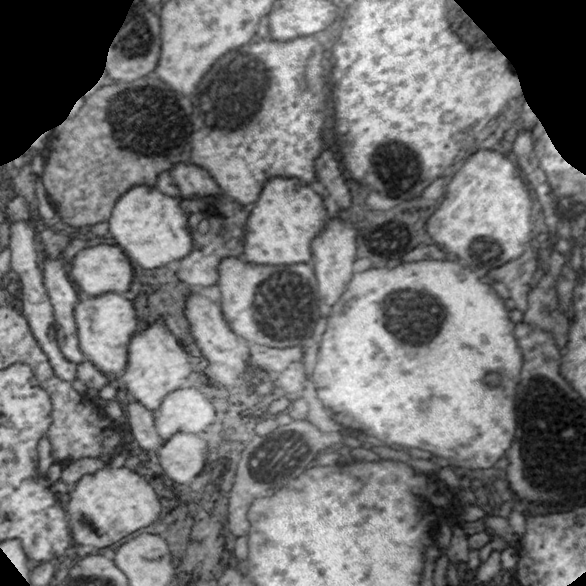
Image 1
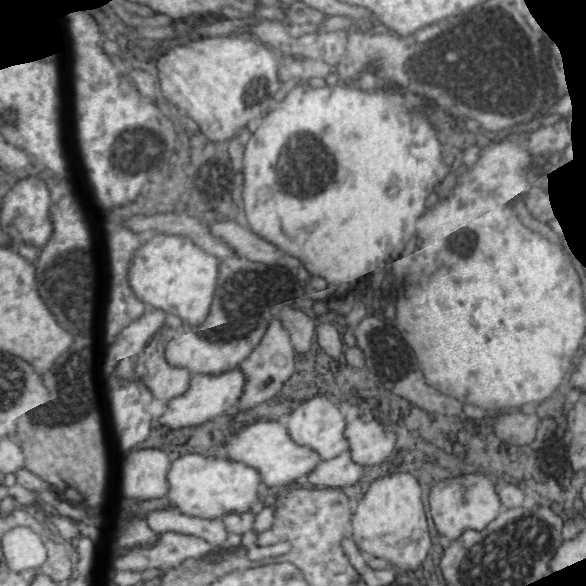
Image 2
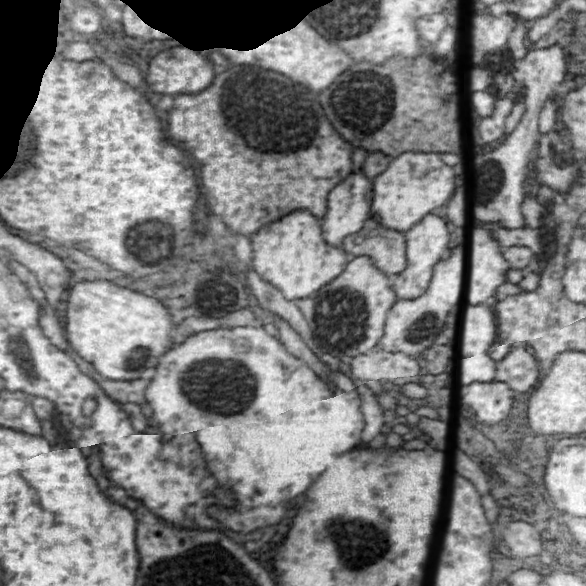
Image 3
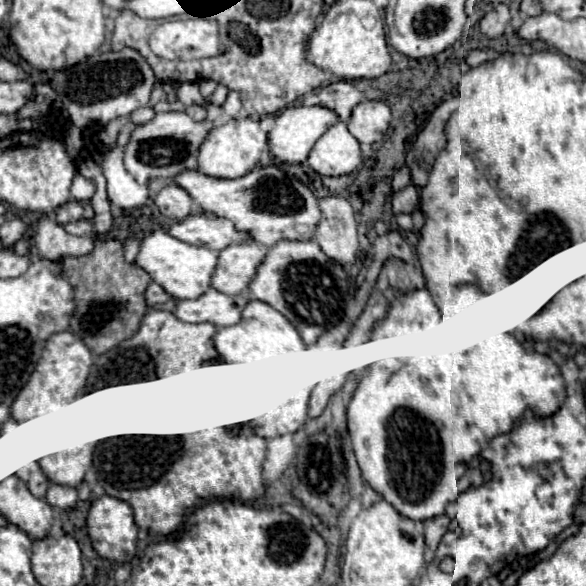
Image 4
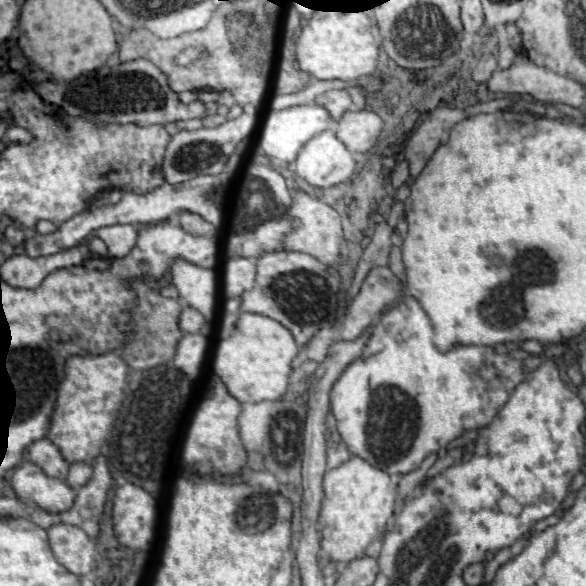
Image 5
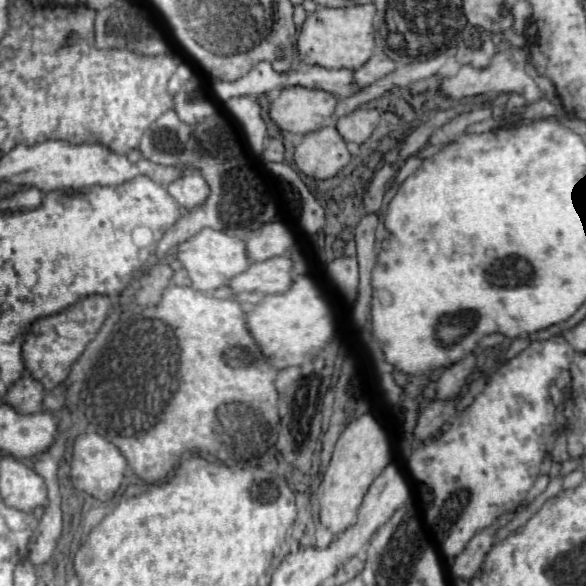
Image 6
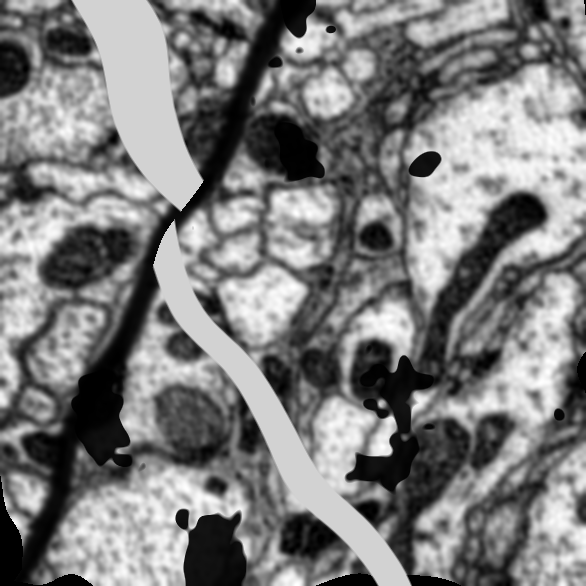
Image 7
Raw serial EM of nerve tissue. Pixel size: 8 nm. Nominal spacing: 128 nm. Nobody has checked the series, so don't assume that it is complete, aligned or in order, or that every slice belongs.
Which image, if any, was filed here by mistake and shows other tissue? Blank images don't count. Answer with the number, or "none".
none

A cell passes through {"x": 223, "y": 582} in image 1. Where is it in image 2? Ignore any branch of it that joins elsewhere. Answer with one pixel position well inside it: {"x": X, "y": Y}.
{"x": 513, "y": 427}

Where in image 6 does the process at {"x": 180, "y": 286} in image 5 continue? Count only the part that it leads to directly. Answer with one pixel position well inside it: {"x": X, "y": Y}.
{"x": 213, "y": 258}

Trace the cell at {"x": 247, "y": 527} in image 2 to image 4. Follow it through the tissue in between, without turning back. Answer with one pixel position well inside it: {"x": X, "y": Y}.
{"x": 188, "y": 92}

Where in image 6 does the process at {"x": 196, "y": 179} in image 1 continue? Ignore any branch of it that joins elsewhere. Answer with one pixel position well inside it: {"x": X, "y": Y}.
{"x": 265, "y": 278}

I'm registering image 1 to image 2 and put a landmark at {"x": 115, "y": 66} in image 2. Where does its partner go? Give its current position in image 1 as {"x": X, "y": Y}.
{"x": 479, "y": 122}

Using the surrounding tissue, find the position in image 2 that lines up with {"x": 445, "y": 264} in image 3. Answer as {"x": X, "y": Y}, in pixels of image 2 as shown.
{"x": 202, "y": 427}

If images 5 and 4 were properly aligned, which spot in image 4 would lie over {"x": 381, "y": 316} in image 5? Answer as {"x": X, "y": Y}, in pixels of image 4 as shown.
{"x": 394, "y": 318}

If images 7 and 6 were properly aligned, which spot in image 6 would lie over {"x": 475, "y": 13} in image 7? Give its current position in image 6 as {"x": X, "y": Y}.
{"x": 489, "y": 72}

